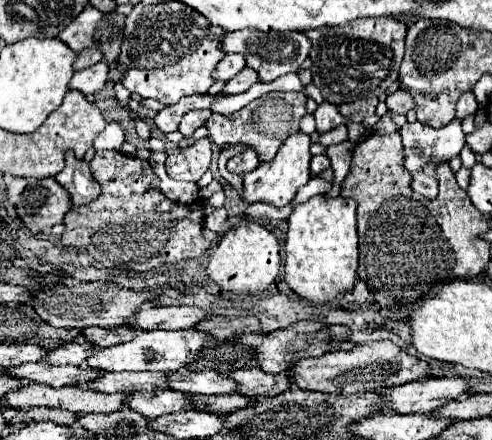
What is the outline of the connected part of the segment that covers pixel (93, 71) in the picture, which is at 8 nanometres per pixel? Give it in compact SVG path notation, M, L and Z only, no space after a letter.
M95 63L83 71L77 71L69 83L69 89L77 89L83 95L93 95L97 91L101 91L107 83L107 73L109 67L103 63Z

